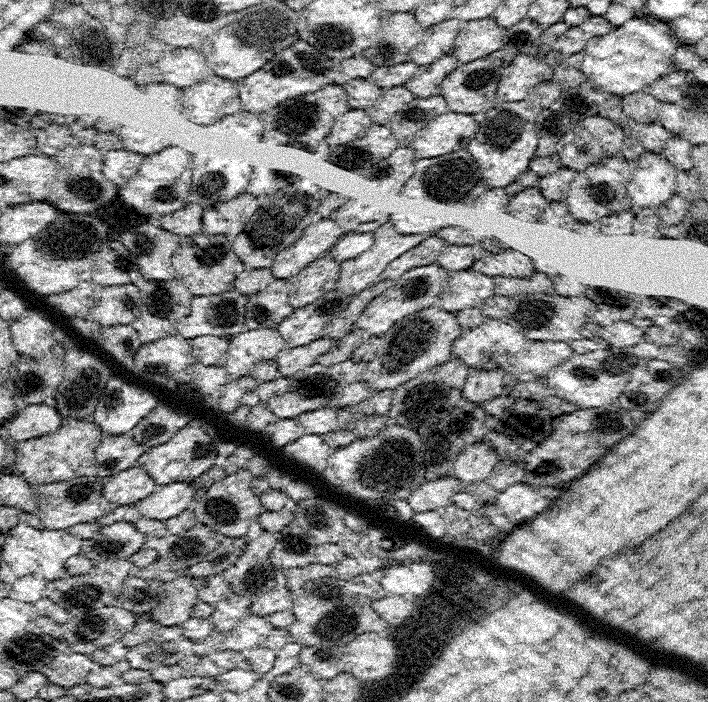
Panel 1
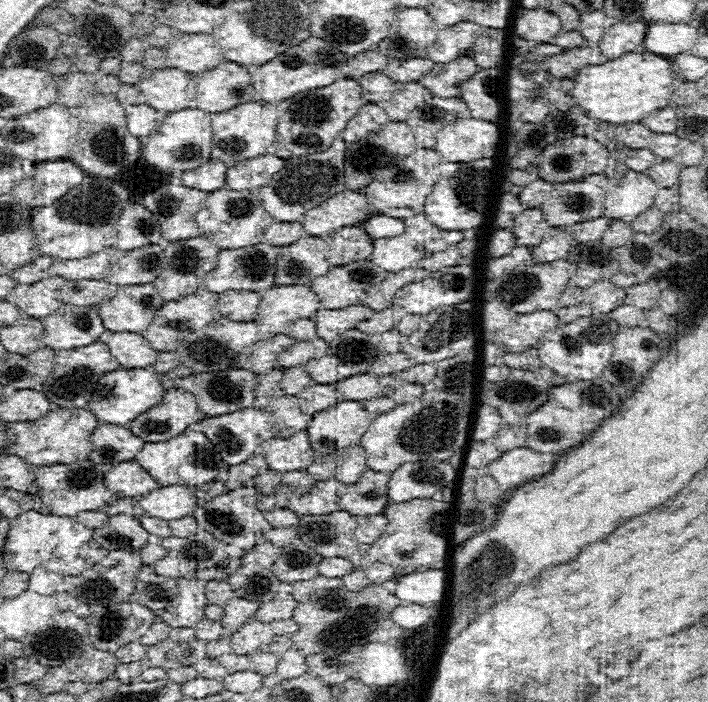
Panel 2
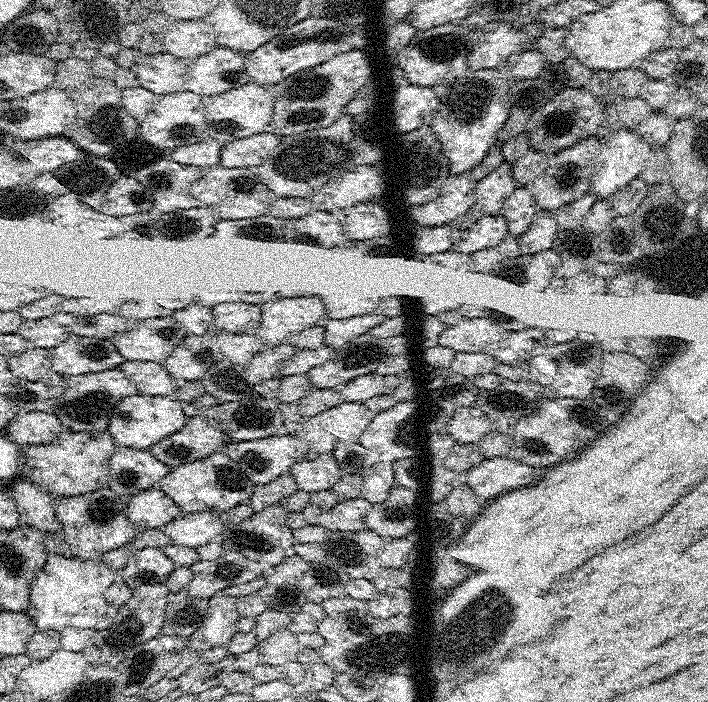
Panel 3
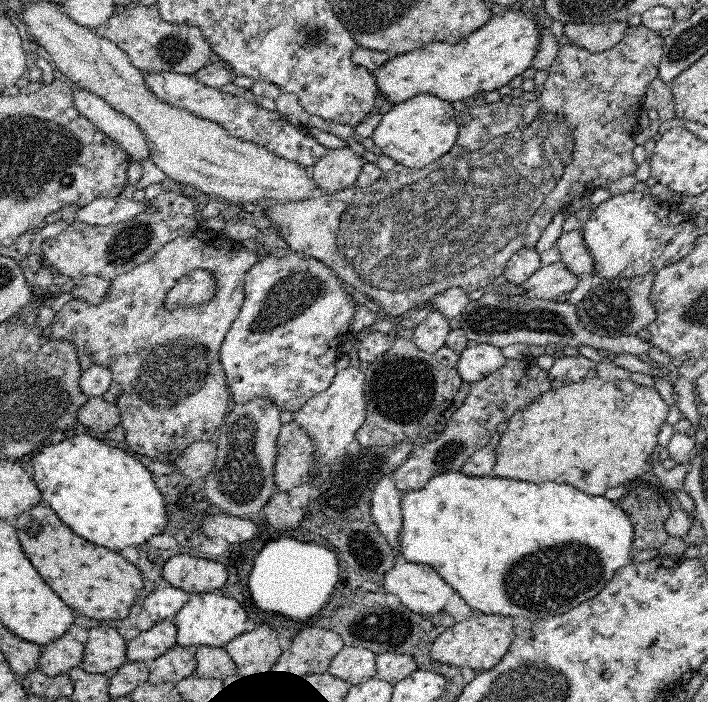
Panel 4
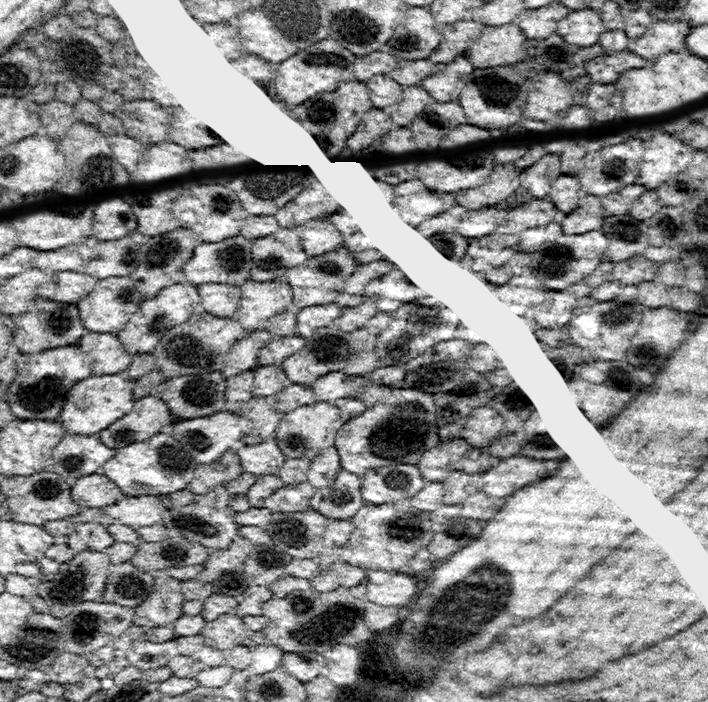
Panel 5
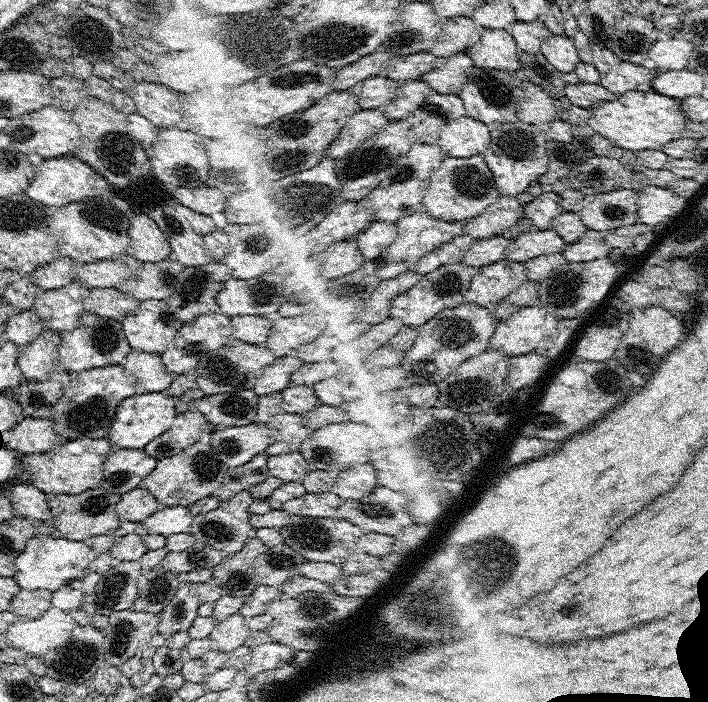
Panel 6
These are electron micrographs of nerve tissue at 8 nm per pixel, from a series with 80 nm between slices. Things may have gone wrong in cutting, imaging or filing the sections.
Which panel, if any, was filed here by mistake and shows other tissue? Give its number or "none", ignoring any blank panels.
4

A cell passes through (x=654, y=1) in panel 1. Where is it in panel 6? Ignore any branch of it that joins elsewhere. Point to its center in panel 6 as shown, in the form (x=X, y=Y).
(x=688, y=84)

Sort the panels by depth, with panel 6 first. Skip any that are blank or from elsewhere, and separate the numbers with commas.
6, 5, 3, 2, 1

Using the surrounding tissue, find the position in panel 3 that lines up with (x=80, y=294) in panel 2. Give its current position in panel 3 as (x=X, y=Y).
(x=92, y=327)

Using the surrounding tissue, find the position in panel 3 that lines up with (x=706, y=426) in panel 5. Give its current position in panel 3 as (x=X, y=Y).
(x=676, y=467)

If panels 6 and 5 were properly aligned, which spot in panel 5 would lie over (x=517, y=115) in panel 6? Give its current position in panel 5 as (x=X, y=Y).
(x=525, y=112)

